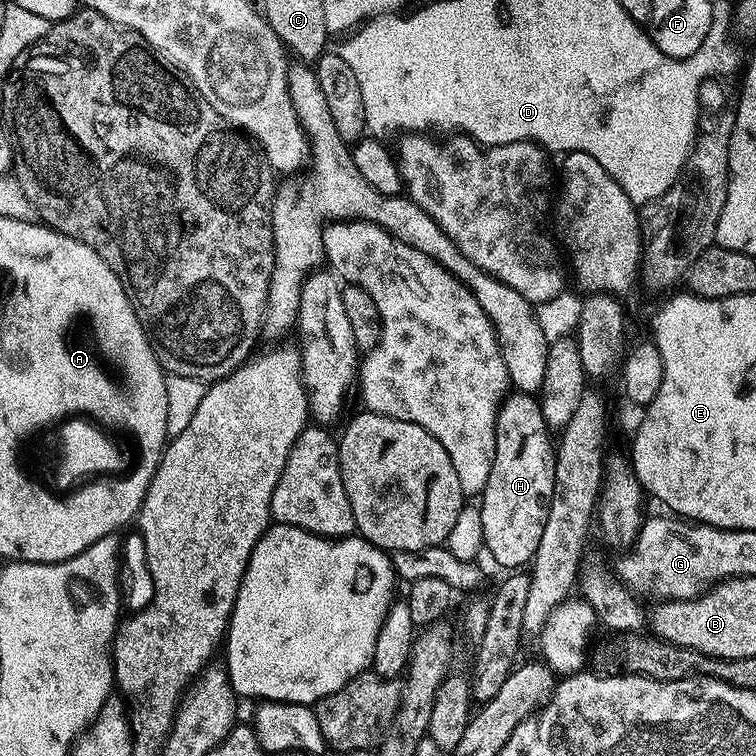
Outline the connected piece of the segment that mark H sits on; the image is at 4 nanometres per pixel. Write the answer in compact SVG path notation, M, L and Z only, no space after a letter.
M516 392L504 397L504 403L500 405L500 412L496 415L494 466L490 466L490 478L486 478L486 486L478 500L482 514L484 548L502 567L508 568L504 570L520 570L531 565L532 556L542 539L542 530L546 530L546 518L552 505L556 481L556 450L554 436L550 433L552 432L540 408L540 400L535 395Z

